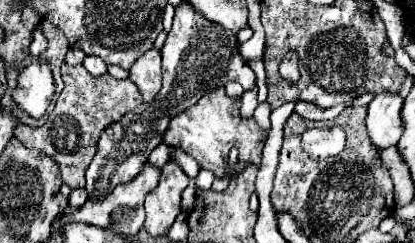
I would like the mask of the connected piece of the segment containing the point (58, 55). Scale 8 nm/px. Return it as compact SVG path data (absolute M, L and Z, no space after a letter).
M42 19L41 25L42 32L48 39L48 49L44 51L44 55L40 55L40 61L50 61L56 83L58 83L58 91L60 91L60 83L62 83L60 65L64 63L64 57L66 57L66 51L70 49L70 45L68 45L68 39L64 37L64 33L58 31L58 27L54 27L50 21Z

